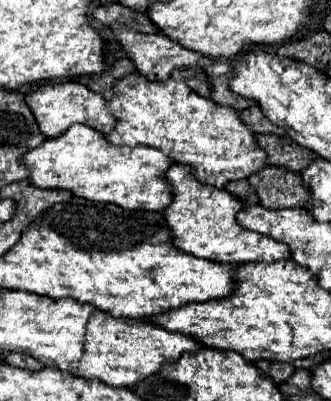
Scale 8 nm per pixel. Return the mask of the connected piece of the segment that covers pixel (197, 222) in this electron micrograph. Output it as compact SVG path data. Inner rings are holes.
M181 163L171 165L171 169L167 171L167 181L173 185L175 199L163 211L163 215L167 217L167 225L171 227L175 247L179 247L181 251L219 263L273 263L291 257L287 245L271 237L263 237L255 231L243 229L237 223L237 213L243 211L245 203L227 189L215 189L213 185L199 183L199 179L193 177L187 165Z

